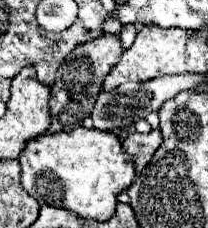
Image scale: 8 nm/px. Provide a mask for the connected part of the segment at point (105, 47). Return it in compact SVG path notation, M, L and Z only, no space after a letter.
M102 33L94 41L82 43L76 47L64 63L56 71L56 81L52 85L52 99L50 99L50 111L52 111L52 125L46 133L58 133L58 131L72 131L74 127L80 127L84 117L92 113L92 107L102 91L102 83L110 69L118 63L120 55L124 53L120 35L118 33Z

